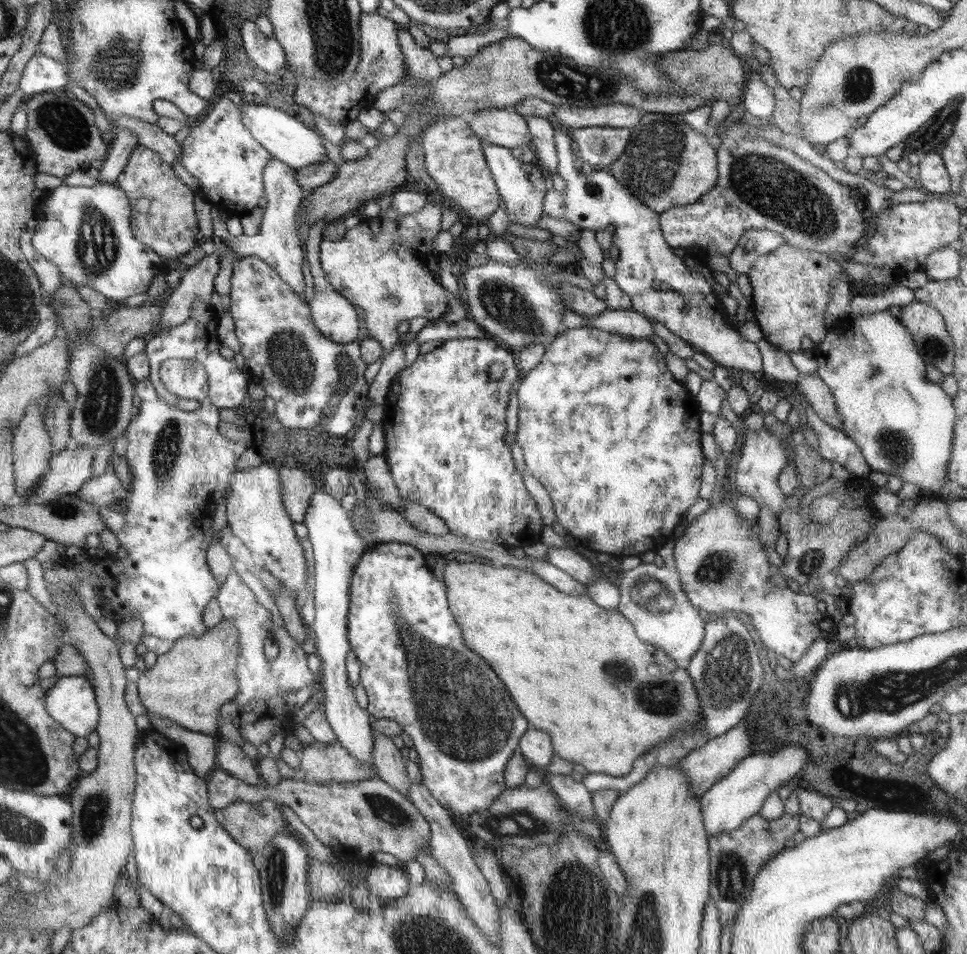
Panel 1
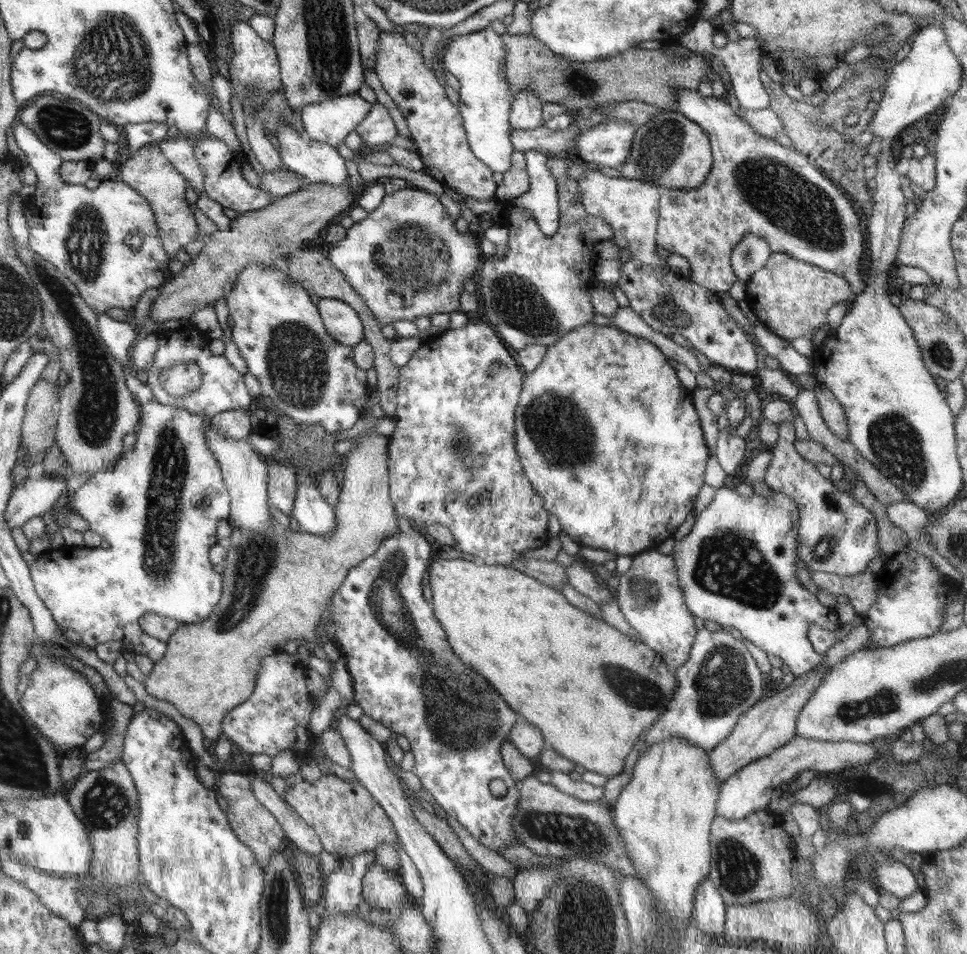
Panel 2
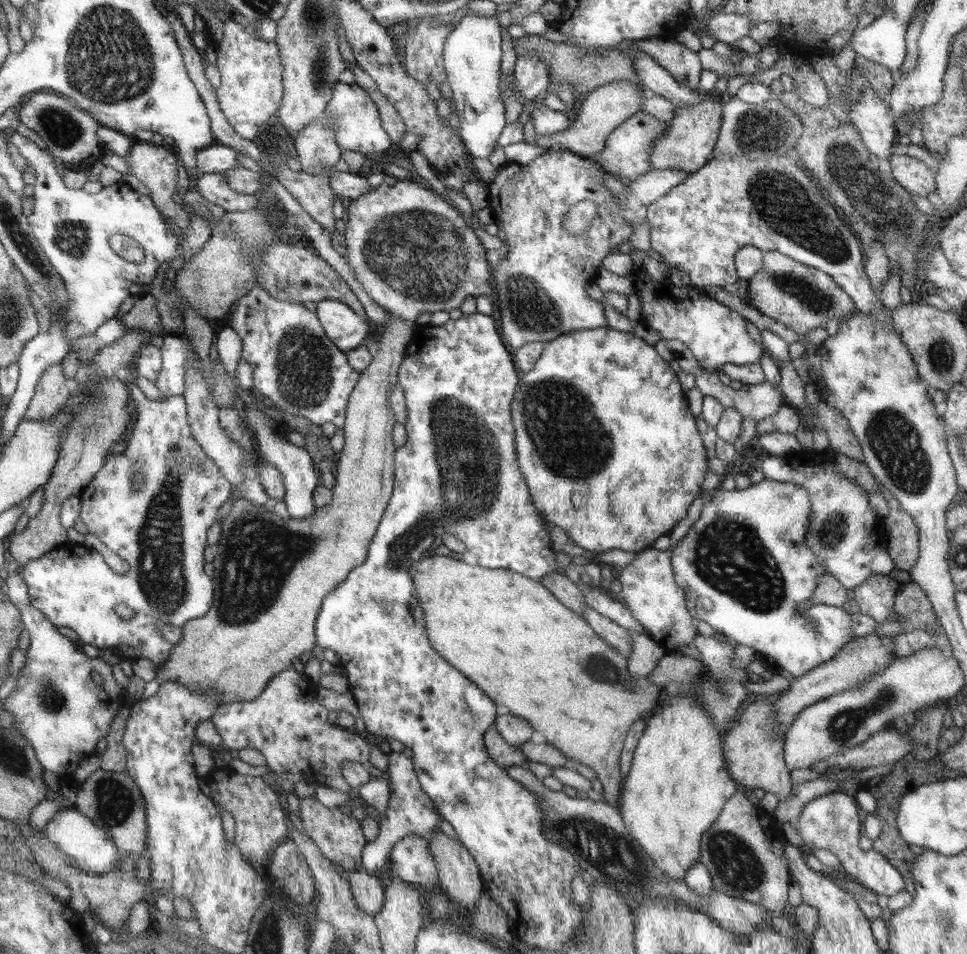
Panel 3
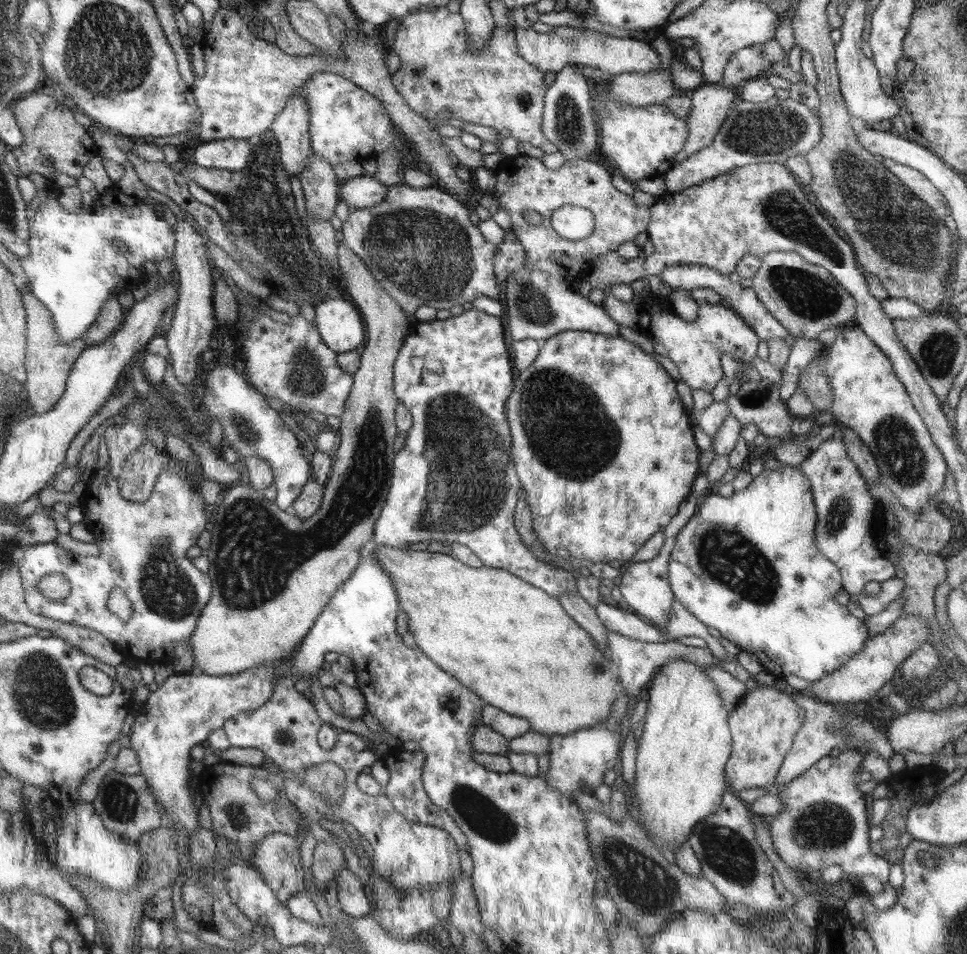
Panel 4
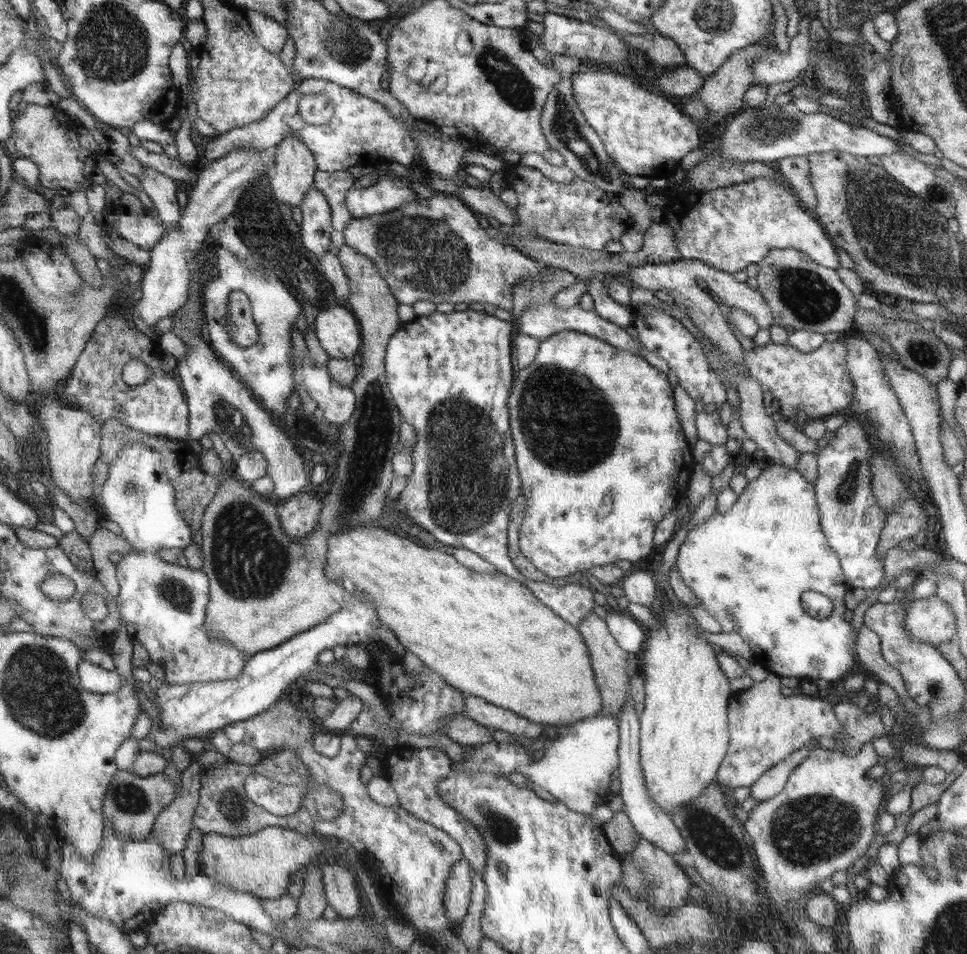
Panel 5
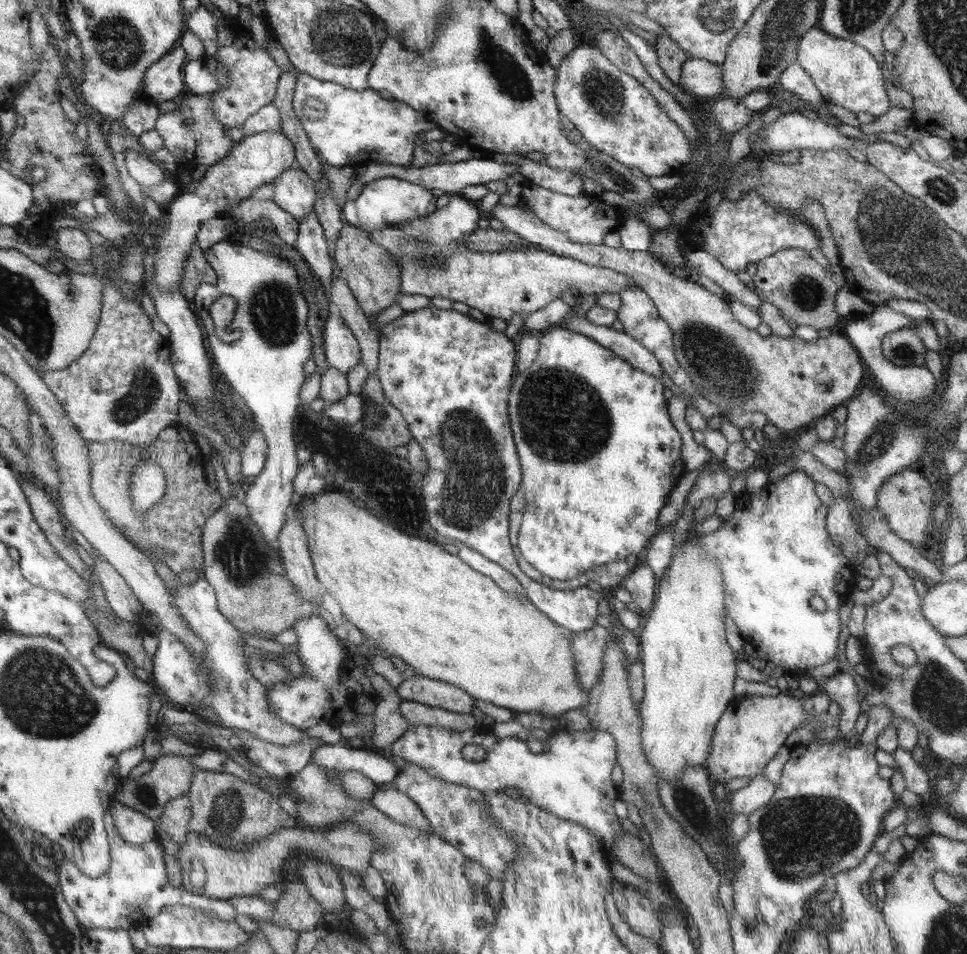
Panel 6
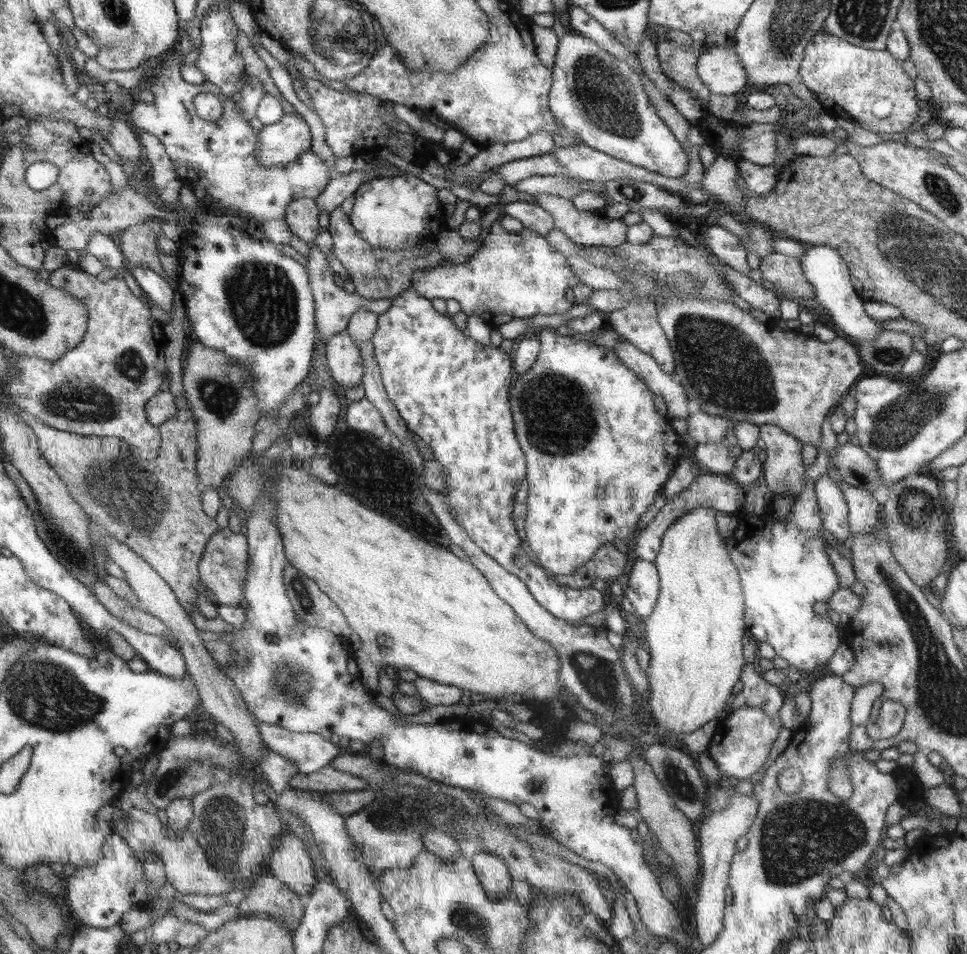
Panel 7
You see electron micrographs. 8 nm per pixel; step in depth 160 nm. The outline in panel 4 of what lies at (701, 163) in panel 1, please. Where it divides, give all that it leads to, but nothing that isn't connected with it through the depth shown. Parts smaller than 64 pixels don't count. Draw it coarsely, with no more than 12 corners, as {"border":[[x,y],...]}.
{"border":[[722,81],[690,94],[684,162],[705,146],[738,98]]}

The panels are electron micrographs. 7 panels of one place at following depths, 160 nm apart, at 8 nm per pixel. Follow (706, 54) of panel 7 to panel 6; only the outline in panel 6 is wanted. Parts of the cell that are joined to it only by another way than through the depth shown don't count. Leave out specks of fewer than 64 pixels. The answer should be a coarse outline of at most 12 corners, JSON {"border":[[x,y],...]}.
{"border":[[689,58],[678,84],[699,99],[725,89],[723,66]]}

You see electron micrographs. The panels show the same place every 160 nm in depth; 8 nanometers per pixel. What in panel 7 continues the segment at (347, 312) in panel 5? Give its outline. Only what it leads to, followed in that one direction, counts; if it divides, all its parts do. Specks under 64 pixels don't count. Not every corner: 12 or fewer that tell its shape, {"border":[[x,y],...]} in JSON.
{"border":[[344,330],[325,345],[330,377],[341,392],[361,384],[361,347]]}

